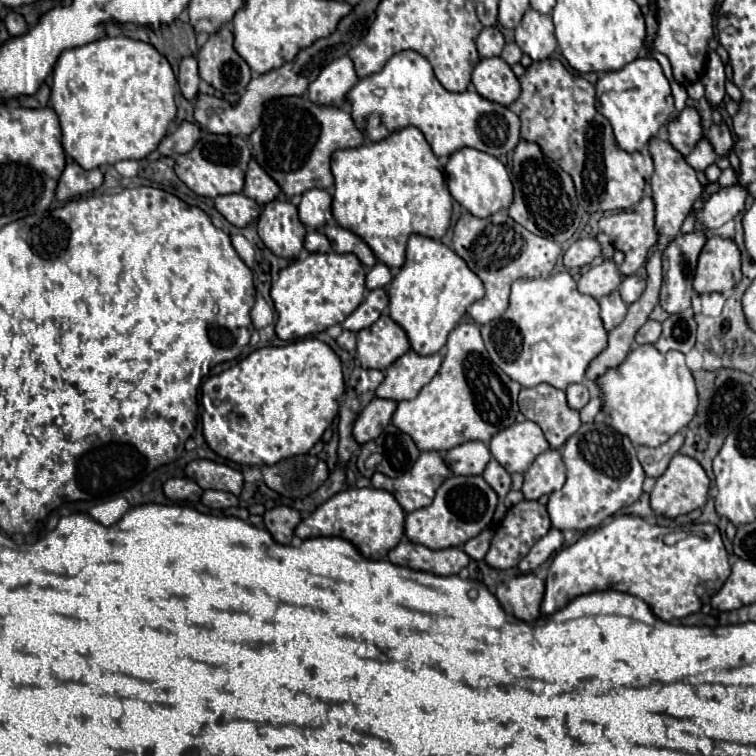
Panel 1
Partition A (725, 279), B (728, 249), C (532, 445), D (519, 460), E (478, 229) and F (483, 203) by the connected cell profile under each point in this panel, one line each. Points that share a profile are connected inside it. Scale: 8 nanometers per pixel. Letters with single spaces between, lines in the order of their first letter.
A B
C D
E
F

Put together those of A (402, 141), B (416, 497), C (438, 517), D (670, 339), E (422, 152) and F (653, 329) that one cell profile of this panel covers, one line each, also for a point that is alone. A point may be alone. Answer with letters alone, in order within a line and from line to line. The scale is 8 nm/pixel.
A E
B
C
D
F

